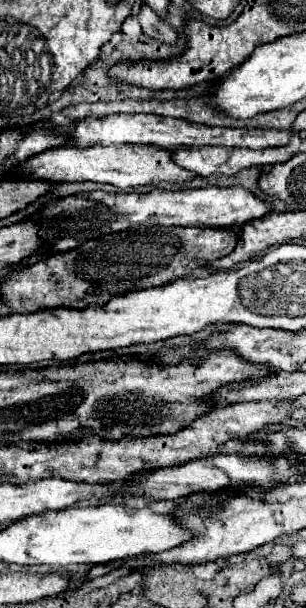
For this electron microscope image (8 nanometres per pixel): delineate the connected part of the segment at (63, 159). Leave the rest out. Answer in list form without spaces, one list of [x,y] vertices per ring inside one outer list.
[[[74,145],[60,147],[60,149],[44,151],[42,155],[34,155],[34,159],[28,159],[28,175],[38,179],[52,179],[58,183],[68,183],[68,181],[110,183],[120,189],[156,185],[160,181],[188,183],[194,177],[198,177],[196,173],[178,167],[172,161],[170,149],[160,149],[154,145],[108,145],[108,147],[92,145],[88,149],[78,149]]]

